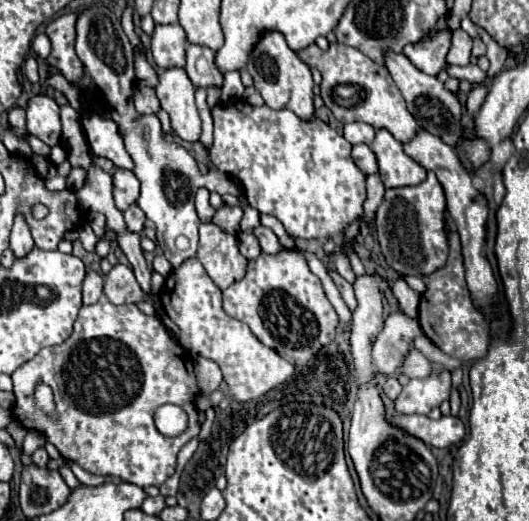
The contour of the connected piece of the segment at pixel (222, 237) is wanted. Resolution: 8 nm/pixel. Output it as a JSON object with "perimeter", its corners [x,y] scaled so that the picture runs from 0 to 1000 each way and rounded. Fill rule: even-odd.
{"perimeter":[[[384,428],[376,436],[372,497],[418,555],[429,555],[437,543],[456,539],[467,516],[467,497],[452,486],[448,455],[425,447],[406,428]]]}

